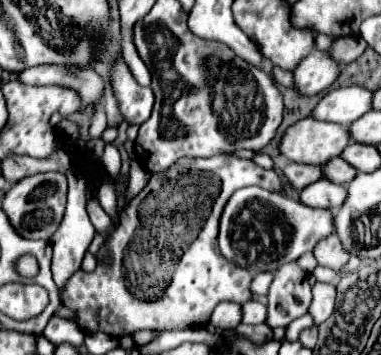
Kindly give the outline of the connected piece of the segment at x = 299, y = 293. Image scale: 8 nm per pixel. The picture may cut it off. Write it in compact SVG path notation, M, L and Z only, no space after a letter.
M287 263L277 269L273 277L275 279L269 287L267 325L275 329L289 325L309 311L311 285L309 275L297 263Z

